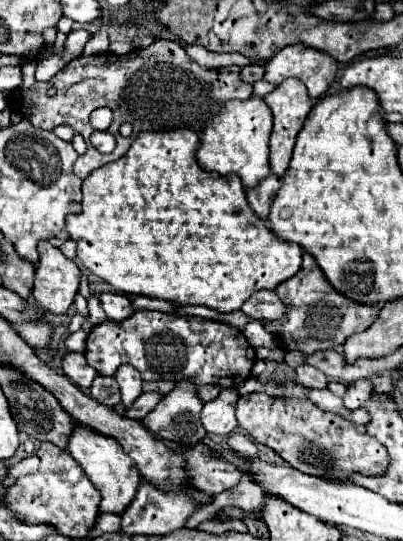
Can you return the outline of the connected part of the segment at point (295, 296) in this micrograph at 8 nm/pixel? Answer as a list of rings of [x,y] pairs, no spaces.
[[[303,254],[301,270],[291,278],[275,288],[279,300],[285,304],[287,312],[283,318],[267,322],[265,328],[271,332],[285,352],[301,352],[301,354],[315,354],[319,350],[337,350],[345,344],[345,340],[357,332],[367,330],[375,318],[379,316],[379,306],[363,306],[351,304],[345,296],[331,290],[323,272],[319,272],[315,258],[311,254]]]

